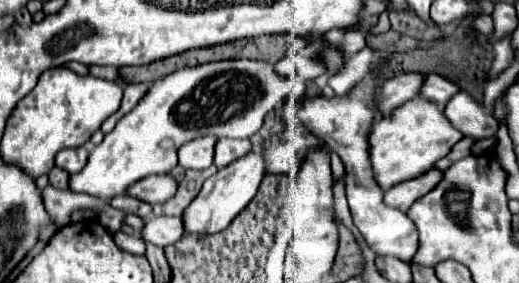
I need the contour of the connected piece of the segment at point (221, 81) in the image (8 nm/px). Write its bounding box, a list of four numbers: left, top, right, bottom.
[68,60,292,200]

